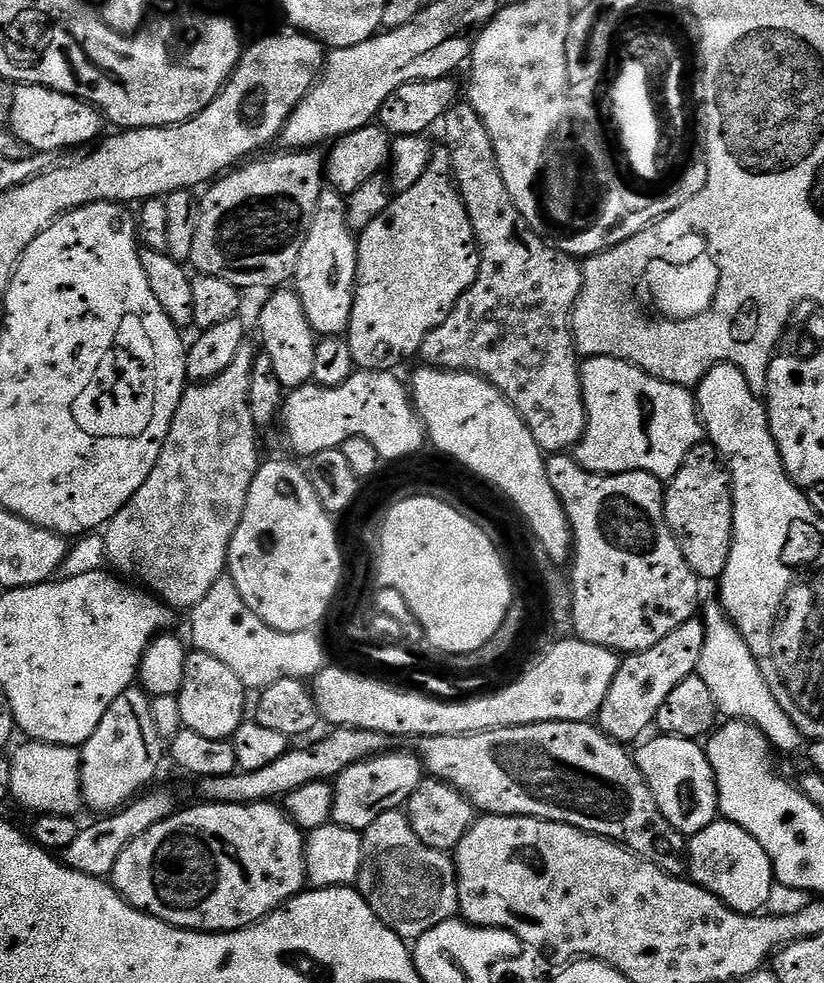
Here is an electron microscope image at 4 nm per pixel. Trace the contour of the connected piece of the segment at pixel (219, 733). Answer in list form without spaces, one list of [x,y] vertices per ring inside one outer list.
[[[189,651],[186,666],[188,669],[178,696],[178,707],[182,710],[185,728],[194,730],[194,734],[202,734],[202,738],[228,740],[246,720],[246,689],[243,682],[238,674],[234,674],[234,670],[230,670],[230,666],[226,666],[226,662],[218,662],[218,658],[205,652]]]

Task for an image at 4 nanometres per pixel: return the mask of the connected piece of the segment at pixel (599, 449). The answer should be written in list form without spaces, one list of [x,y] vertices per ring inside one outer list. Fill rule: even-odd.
[[[590,356],[580,370],[588,421],[584,437],[574,449],[574,459],[591,472],[648,472],[667,482],[678,474],[686,454],[705,439],[706,429],[696,407],[696,397],[685,385],[671,384],[643,372],[638,366],[609,356]]]

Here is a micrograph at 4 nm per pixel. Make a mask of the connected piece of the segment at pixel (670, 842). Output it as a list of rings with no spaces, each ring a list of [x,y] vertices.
[[[555,720],[465,736],[421,736],[415,744],[425,773],[457,788],[472,803],[473,809],[481,813],[489,816],[533,816],[539,820],[569,824],[583,832],[591,832],[593,836],[604,836],[624,845],[671,876],[683,877],[687,873],[686,836],[663,816],[633,753],[617,740],[611,740],[595,723]]]

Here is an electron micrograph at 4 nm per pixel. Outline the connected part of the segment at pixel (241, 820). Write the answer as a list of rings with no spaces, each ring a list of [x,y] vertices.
[[[276,802],[263,804],[205,804],[197,803],[197,808],[177,810],[170,818],[158,822],[158,826],[150,826],[146,834],[134,838],[126,850],[118,858],[110,877],[110,883],[129,906],[137,908],[140,912],[150,914],[167,924],[173,924],[176,928],[186,928],[189,932],[233,932],[239,928],[249,928],[251,924],[257,924],[264,916],[282,907],[290,898],[294,898],[306,888],[306,858],[304,857],[305,833],[295,824]]]

